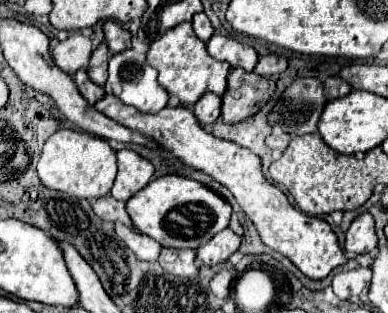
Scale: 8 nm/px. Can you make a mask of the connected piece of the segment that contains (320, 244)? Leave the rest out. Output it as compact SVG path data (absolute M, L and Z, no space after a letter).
M105 96L95 106L99 112L109 116L111 120L123 124L125 128L131 128L135 132L151 136L155 142L159 142L167 152L183 160L187 166L205 172L219 184L223 184L239 202L243 212L251 218L257 232L261 234L261 240L275 252L287 256L307 278L323 280L329 276L329 272L337 266L343 266L347 262L343 250L339 248L337 236L331 230L331 226L315 216L309 216L301 210L295 210L287 196L273 184L269 184L261 174L261 160L251 150L237 146L235 142L215 138L213 134L205 132L191 108L167 106L165 110L159 110L157 114L141 114L133 106L123 104L117 96Z

